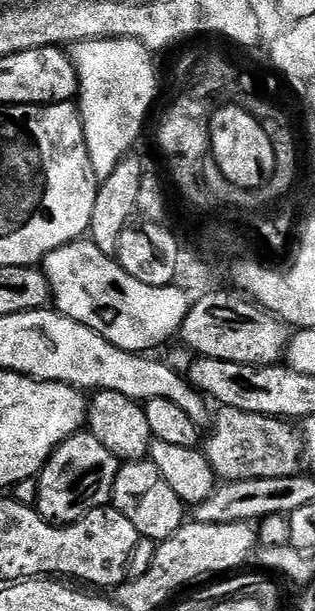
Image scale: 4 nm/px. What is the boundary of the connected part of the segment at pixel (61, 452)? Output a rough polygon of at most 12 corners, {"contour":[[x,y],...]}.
{"contour":[[72,434],[36,479],[37,513],[78,522],[108,507],[119,459]]}

